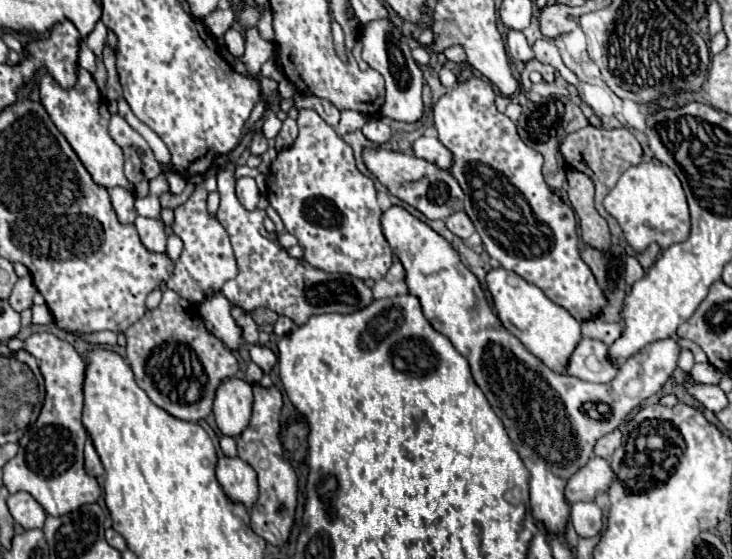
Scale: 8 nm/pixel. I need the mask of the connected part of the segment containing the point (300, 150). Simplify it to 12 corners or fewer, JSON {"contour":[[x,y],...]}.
{"contour":[[312,109],[268,201],[304,259],[382,279],[392,249],[354,153]]}

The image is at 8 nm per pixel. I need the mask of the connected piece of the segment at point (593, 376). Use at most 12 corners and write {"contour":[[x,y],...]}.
{"contour":[[582,337],[566,375],[592,383],[612,381],[618,367],[604,357],[608,345]]}

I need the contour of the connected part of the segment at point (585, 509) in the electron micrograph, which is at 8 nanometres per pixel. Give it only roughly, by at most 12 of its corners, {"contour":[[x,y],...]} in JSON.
{"contour":[[596,501],[570,505],[580,537],[598,535],[602,511]]}

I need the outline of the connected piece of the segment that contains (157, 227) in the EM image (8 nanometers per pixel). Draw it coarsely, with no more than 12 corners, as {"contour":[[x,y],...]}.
{"contour":[[136,219],[142,245],[152,253],[166,251],[164,223]]}

